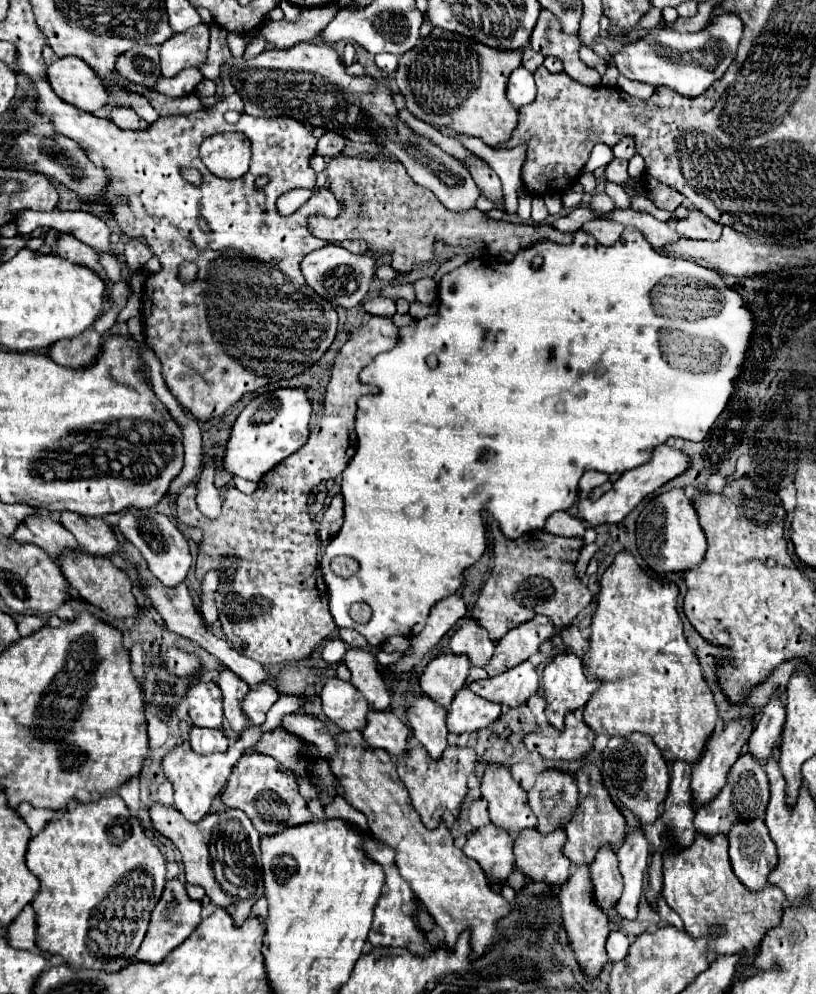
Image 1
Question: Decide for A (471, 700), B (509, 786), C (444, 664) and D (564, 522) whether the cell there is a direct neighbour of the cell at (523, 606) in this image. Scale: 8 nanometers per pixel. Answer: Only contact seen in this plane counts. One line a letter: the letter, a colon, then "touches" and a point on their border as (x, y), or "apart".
A: apart
B: apart
C: apart
D: touches (560, 535)

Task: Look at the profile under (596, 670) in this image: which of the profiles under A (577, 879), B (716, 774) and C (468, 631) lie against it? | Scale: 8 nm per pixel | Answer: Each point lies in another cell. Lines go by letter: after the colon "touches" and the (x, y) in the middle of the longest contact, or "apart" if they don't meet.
A: apart
B: touches (705, 748)
C: apart

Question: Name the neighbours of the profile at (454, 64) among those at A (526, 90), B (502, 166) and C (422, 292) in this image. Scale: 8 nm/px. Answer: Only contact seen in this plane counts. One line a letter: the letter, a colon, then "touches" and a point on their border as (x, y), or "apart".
A: touches (505, 88)
B: touches (470, 135)
C: apart

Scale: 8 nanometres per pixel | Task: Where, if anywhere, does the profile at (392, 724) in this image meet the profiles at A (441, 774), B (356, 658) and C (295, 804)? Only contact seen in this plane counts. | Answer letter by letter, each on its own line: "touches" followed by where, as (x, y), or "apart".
A: touches (405, 756)
B: touches (378, 711)
C: apart

